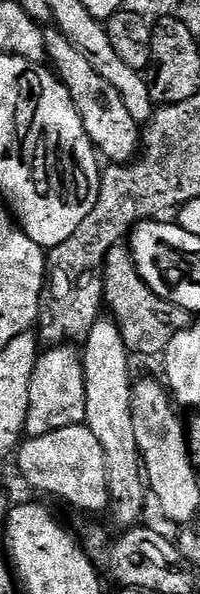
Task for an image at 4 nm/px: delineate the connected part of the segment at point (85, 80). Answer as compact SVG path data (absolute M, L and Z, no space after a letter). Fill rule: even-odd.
M54 28L43 31L43 40L47 49L46 61L56 78L63 83L69 92L77 112L81 116L81 124L89 136L91 143L97 147L98 153L108 163L126 164L136 157L141 150L141 126L129 116L129 108L125 108L125 100L108 84L104 78L93 72L93 67L81 52L63 33ZM104 154L104 155L103 155Z

